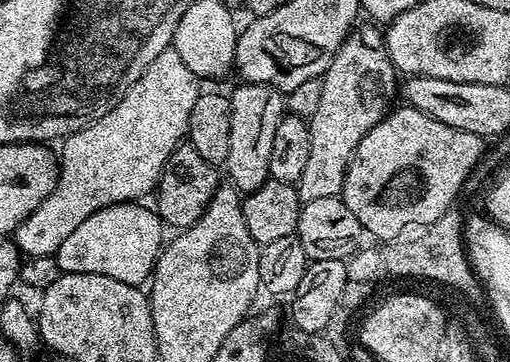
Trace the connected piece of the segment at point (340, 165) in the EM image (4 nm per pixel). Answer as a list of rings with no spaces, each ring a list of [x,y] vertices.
[[[366,24],[352,29],[321,78],[321,100],[309,119],[309,159],[297,182],[300,202],[342,194],[357,143],[387,116],[393,105],[391,100],[397,97],[397,70],[387,54],[384,34],[380,30],[378,33],[374,24]]]

